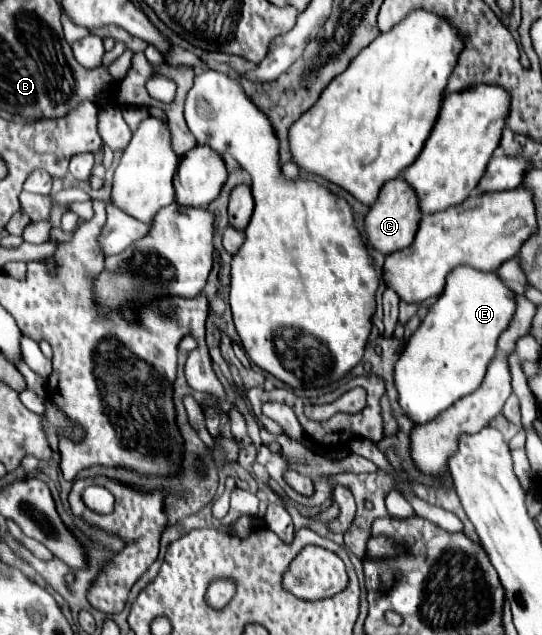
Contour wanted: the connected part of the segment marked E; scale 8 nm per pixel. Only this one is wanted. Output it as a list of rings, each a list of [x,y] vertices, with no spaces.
[[[455,267],[447,277],[445,291],[411,335],[395,365],[395,387],[403,411],[415,423],[427,423],[463,395],[475,391],[495,355],[497,339],[509,327],[513,313],[515,293],[495,271],[485,273],[473,267]]]

